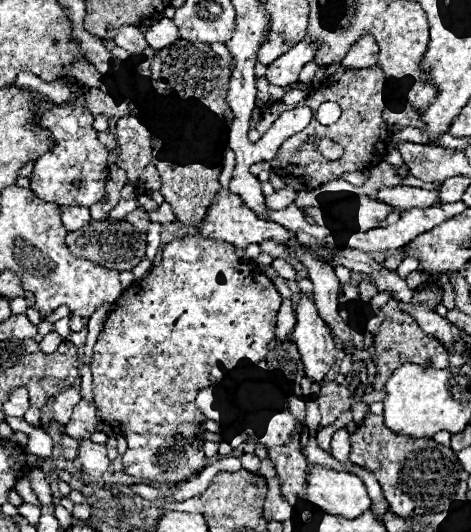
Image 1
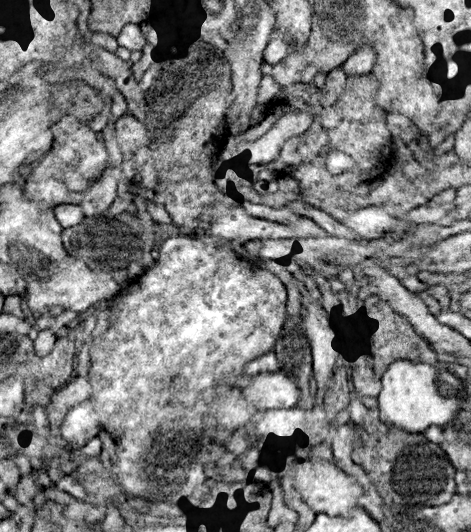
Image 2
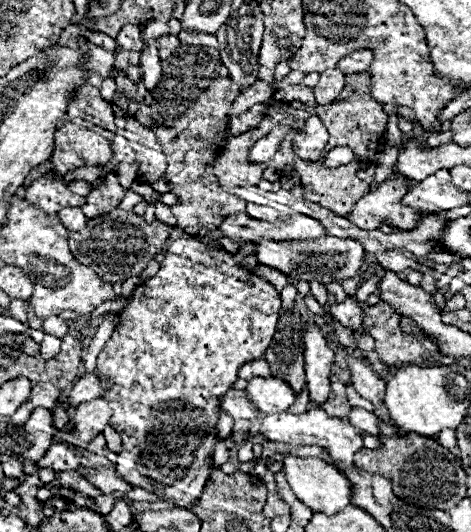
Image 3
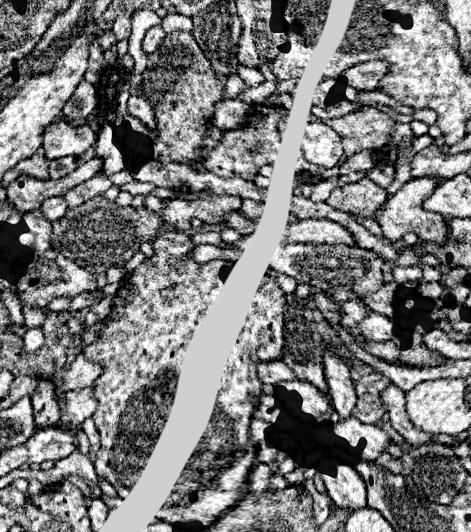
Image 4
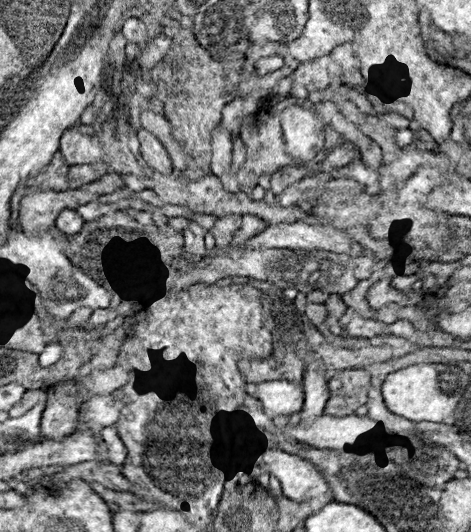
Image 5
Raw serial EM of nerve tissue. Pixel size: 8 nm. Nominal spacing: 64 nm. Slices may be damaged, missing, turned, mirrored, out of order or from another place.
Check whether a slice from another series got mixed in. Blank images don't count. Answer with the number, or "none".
none

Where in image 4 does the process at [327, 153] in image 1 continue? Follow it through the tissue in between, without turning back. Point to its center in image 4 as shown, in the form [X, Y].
[362, 162]

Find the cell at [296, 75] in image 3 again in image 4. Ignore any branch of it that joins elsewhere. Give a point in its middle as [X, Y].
[255, 96]

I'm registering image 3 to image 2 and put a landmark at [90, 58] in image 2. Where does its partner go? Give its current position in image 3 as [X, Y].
[87, 57]

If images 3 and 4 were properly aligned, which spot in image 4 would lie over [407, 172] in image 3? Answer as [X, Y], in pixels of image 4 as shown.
[426, 176]

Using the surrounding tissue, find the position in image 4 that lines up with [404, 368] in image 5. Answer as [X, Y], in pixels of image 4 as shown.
[432, 379]

